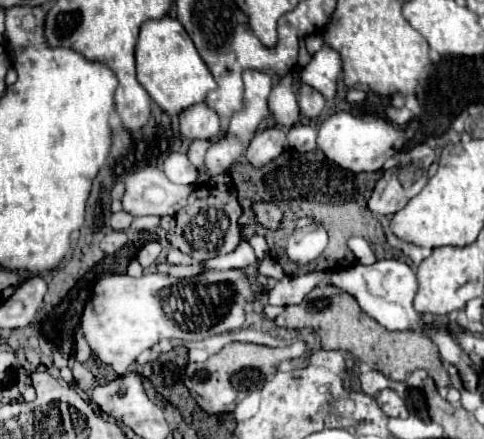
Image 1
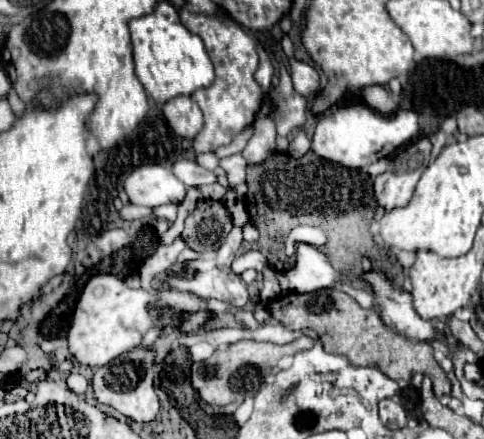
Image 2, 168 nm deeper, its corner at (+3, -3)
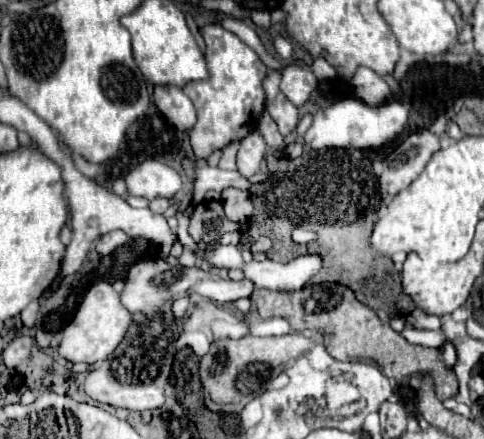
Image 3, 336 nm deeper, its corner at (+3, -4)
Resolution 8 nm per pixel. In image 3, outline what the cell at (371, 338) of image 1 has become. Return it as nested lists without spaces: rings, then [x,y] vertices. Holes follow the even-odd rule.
[[[325,282],[289,294],[257,288],[251,300],[257,304],[261,318],[283,316],[297,332],[313,330],[313,328],[321,330],[325,334],[327,352],[337,360],[371,360],[381,368],[381,372],[387,378],[395,378],[395,380],[405,378],[401,374],[415,374],[415,372],[431,374],[439,400],[453,398],[457,394],[457,378],[453,370],[445,368],[445,364],[441,362],[439,350],[409,344],[401,334],[391,330],[391,326],[383,324],[369,306],[359,302],[349,288],[341,284]]]

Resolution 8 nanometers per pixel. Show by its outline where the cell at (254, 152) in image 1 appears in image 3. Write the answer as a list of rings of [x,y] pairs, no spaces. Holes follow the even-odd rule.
[[[257,130],[249,132],[249,136],[241,140],[241,148],[237,152],[237,170],[245,178],[251,178],[259,170],[261,160],[265,158],[265,150],[267,150],[265,138]]]

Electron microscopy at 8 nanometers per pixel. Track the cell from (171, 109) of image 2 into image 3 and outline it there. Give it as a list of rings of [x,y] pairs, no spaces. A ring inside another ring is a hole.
[[[155,86],[155,106],[165,114],[165,118],[181,132],[191,130],[197,122],[197,112],[193,102],[177,86]]]

